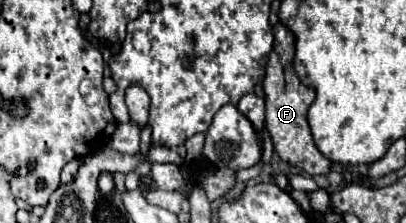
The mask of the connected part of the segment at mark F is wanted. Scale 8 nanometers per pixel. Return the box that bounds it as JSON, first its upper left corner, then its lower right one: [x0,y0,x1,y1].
[263,23,331,175]

